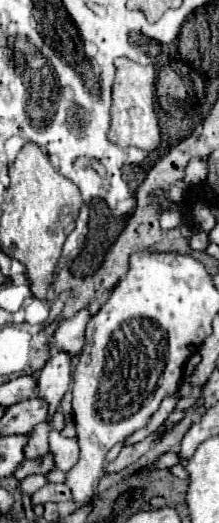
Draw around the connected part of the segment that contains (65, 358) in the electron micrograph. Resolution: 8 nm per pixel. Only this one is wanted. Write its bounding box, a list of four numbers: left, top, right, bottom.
[36,353,70,419]

